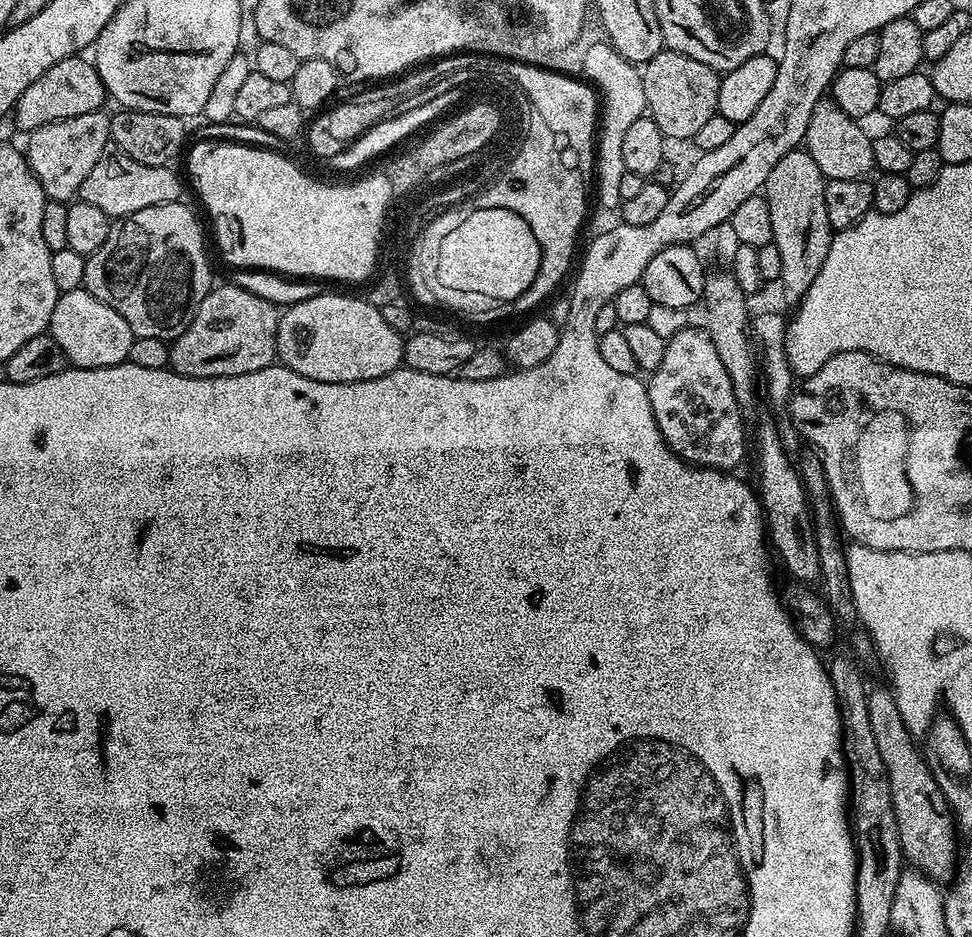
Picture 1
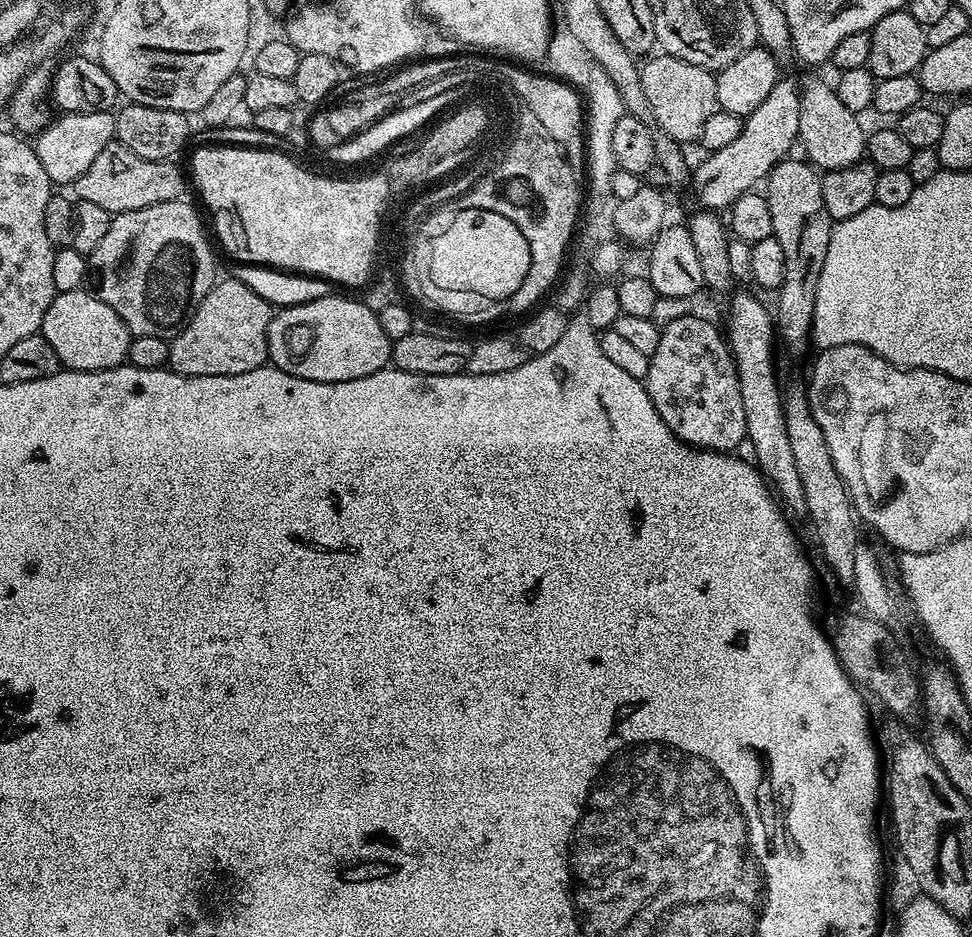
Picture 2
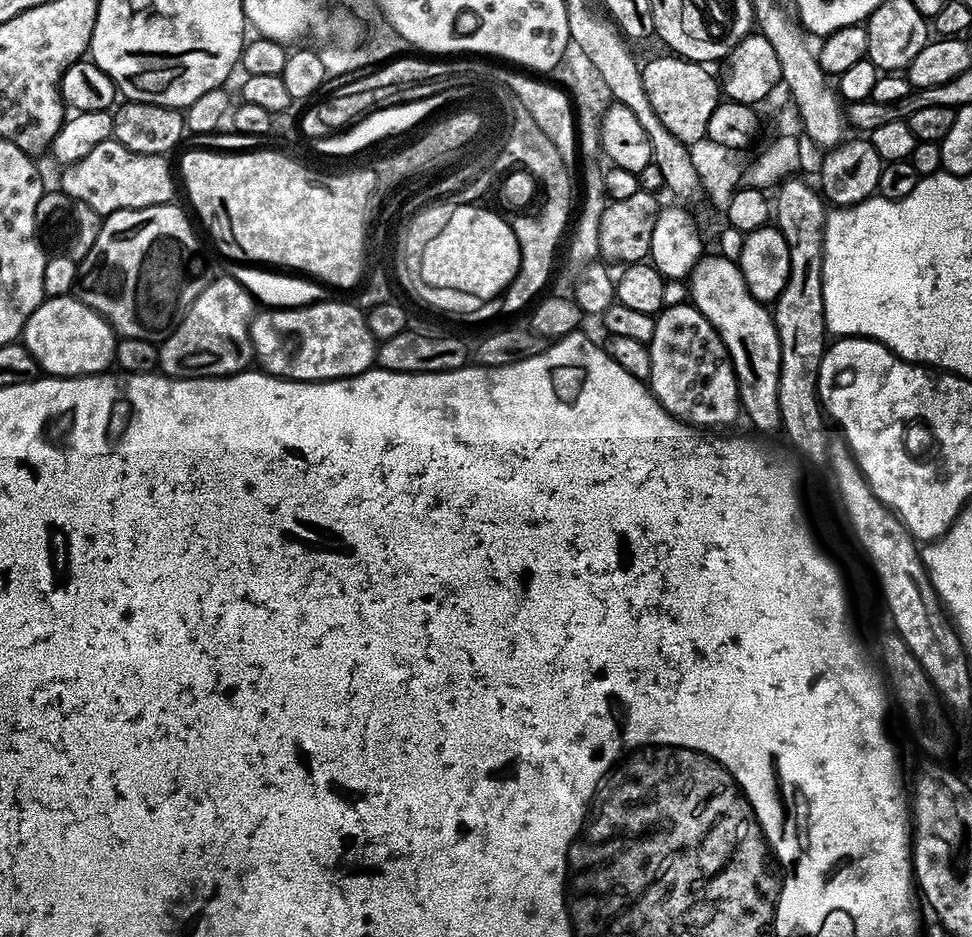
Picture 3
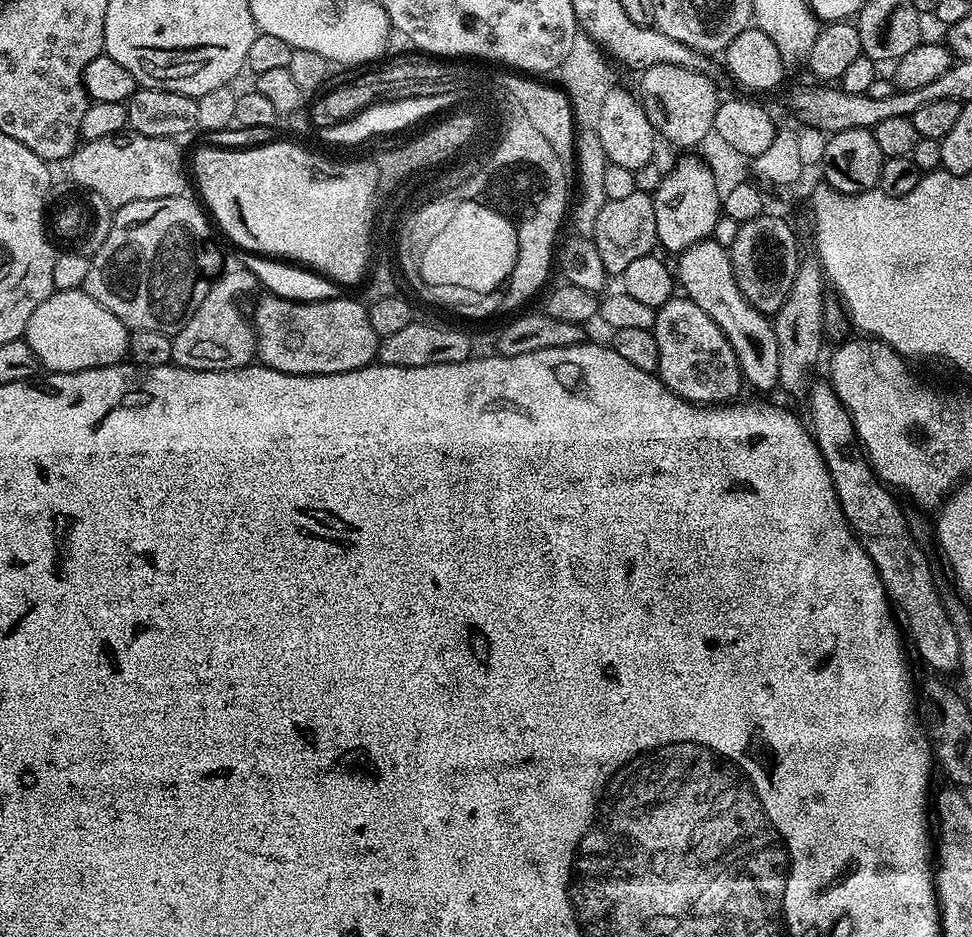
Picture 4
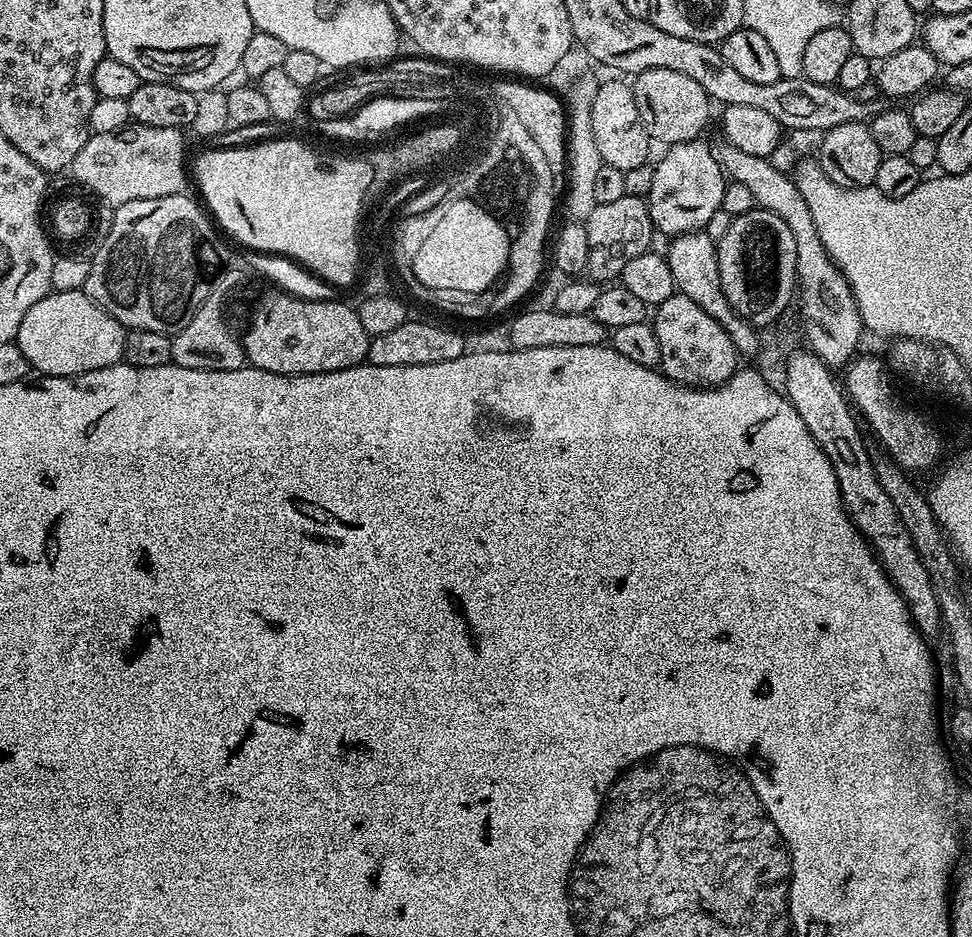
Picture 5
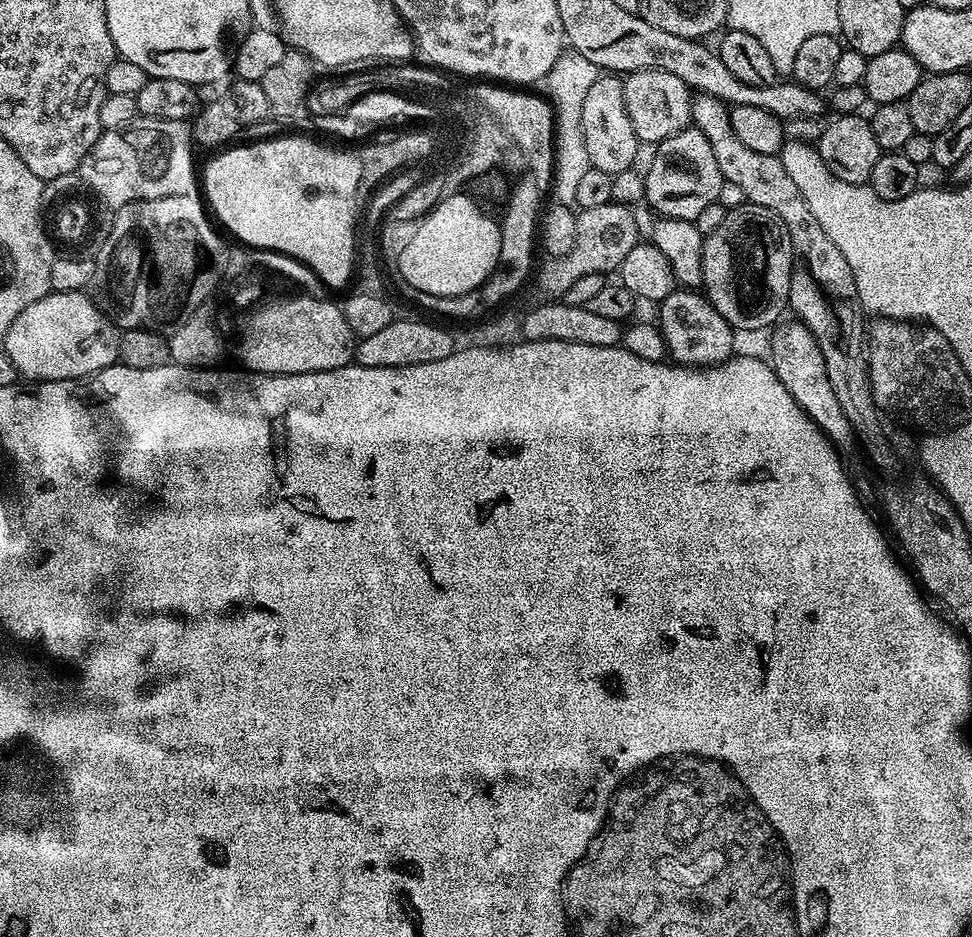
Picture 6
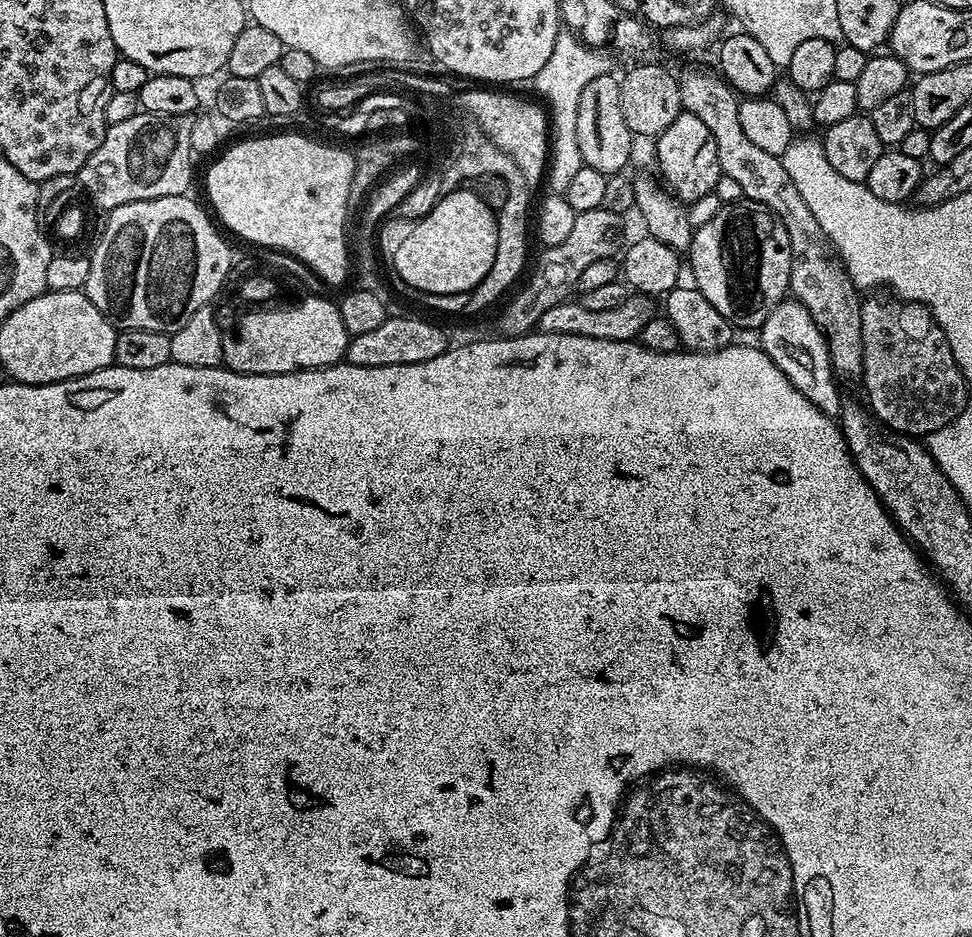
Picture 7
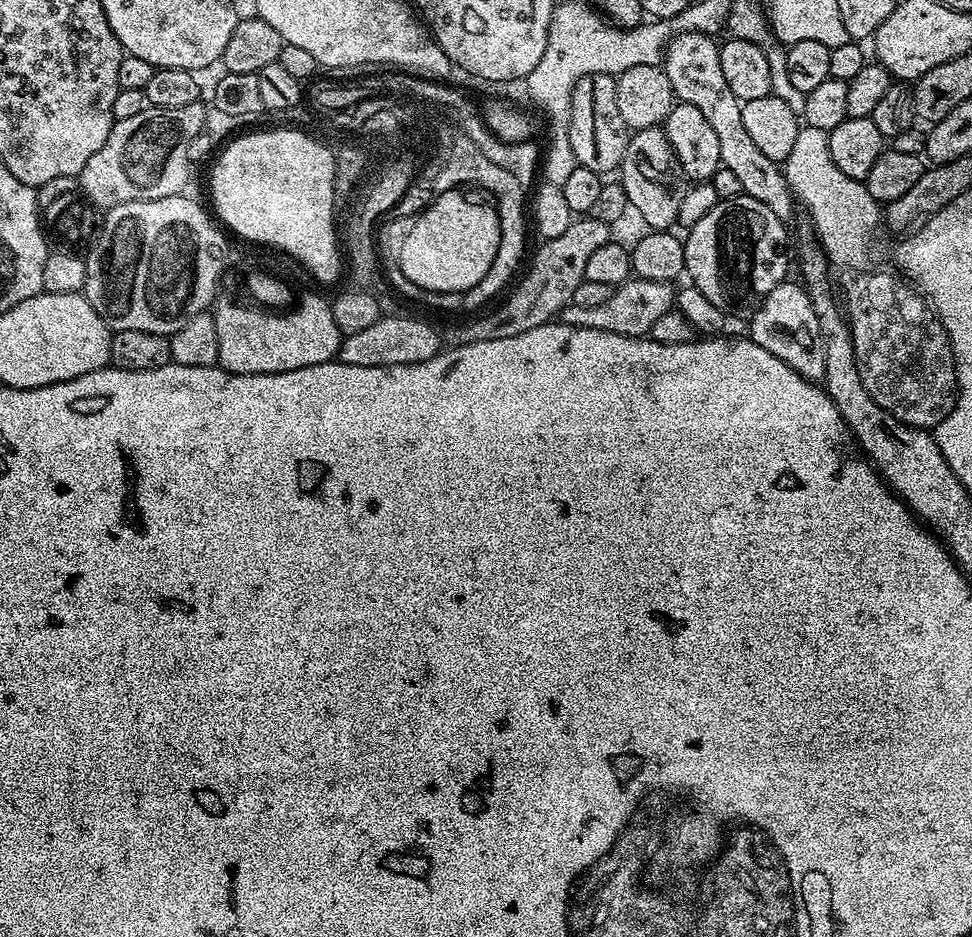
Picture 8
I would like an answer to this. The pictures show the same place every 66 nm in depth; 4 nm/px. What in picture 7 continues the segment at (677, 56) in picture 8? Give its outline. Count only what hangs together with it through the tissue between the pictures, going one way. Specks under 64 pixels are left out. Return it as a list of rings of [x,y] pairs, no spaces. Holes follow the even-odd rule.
[[[694,70],[681,75],[680,93],[683,109],[700,118],[710,132],[714,134],[718,151],[718,165],[721,173],[735,178],[738,186],[742,186],[745,200],[753,200],[774,213],[786,226],[786,234],[790,234],[790,282],[791,295],[800,301],[802,306],[814,318],[824,337],[828,340],[828,353],[832,370],[837,377],[863,377],[862,370],[862,318],[860,306],[861,293],[854,286],[850,274],[840,263],[832,243],[826,238],[822,226],[818,226],[818,218],[806,206],[802,194],[798,194],[798,186],[790,182],[790,174],[786,174],[783,161],[766,150],[754,146],[742,131],[738,117],[739,97],[730,84],[717,73]]]

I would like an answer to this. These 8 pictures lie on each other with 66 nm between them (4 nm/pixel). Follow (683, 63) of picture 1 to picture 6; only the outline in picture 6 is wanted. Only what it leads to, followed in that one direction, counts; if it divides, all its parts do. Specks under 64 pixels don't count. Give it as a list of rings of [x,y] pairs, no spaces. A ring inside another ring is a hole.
[[[638,70],[623,77],[626,112],[634,126],[634,134],[641,145],[655,146],[666,138],[689,127],[692,121],[693,89],[682,78],[666,70]]]

